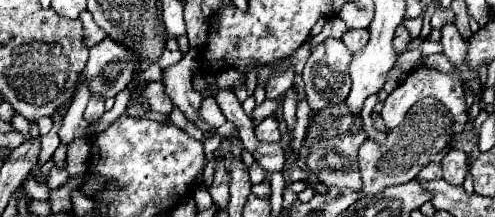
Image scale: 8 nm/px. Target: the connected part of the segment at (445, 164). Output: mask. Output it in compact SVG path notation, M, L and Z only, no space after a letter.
M450 149L450 153L442 159L442 179L452 185L462 185L468 171L468 157L464 151Z

